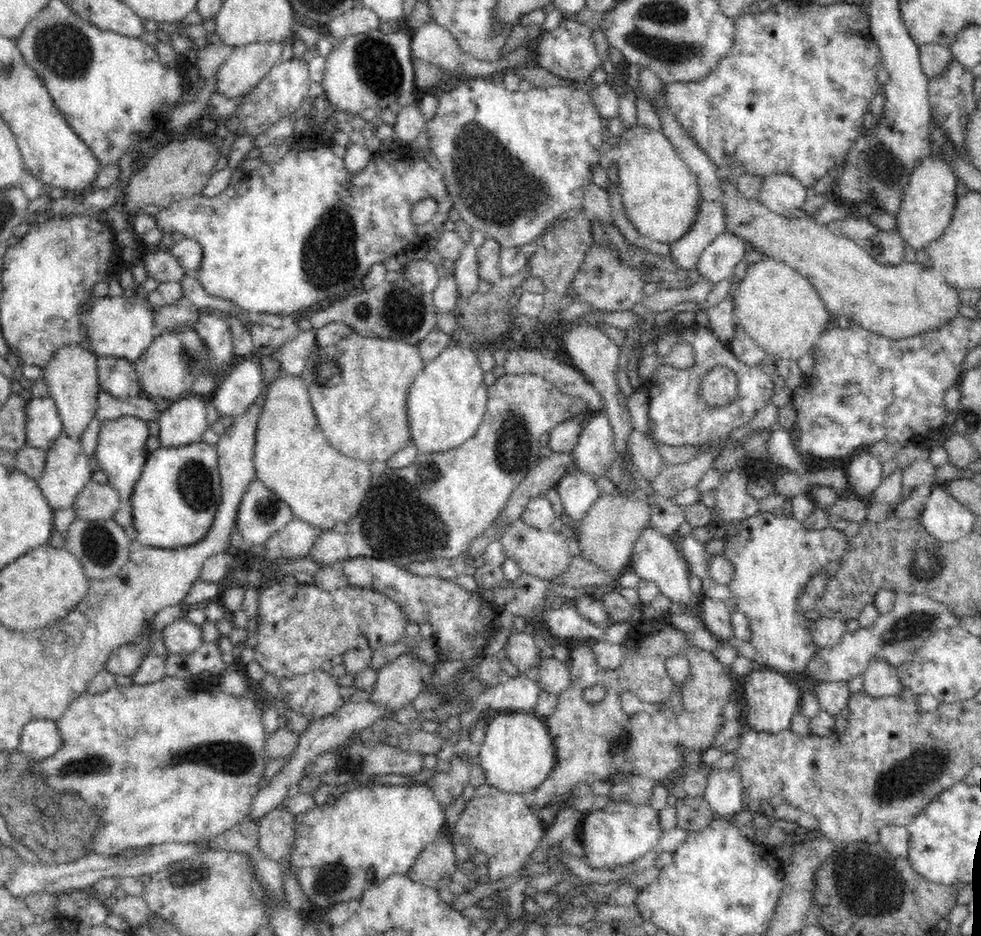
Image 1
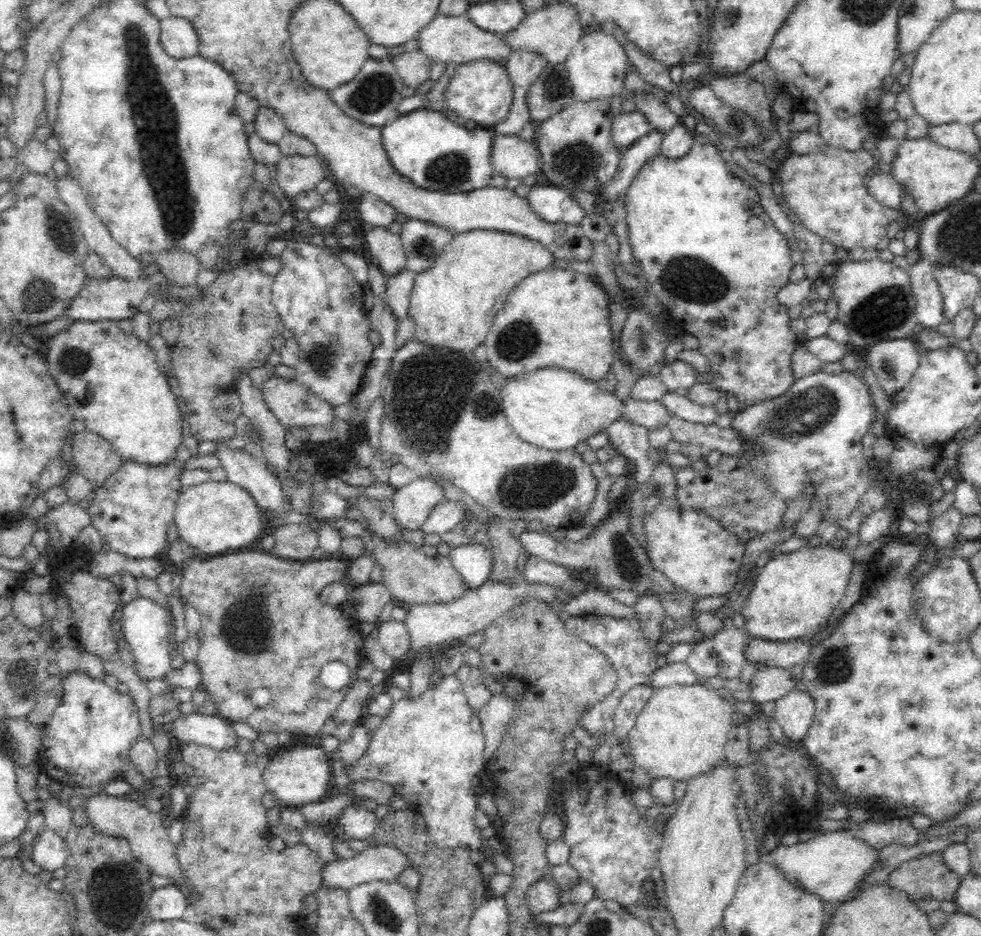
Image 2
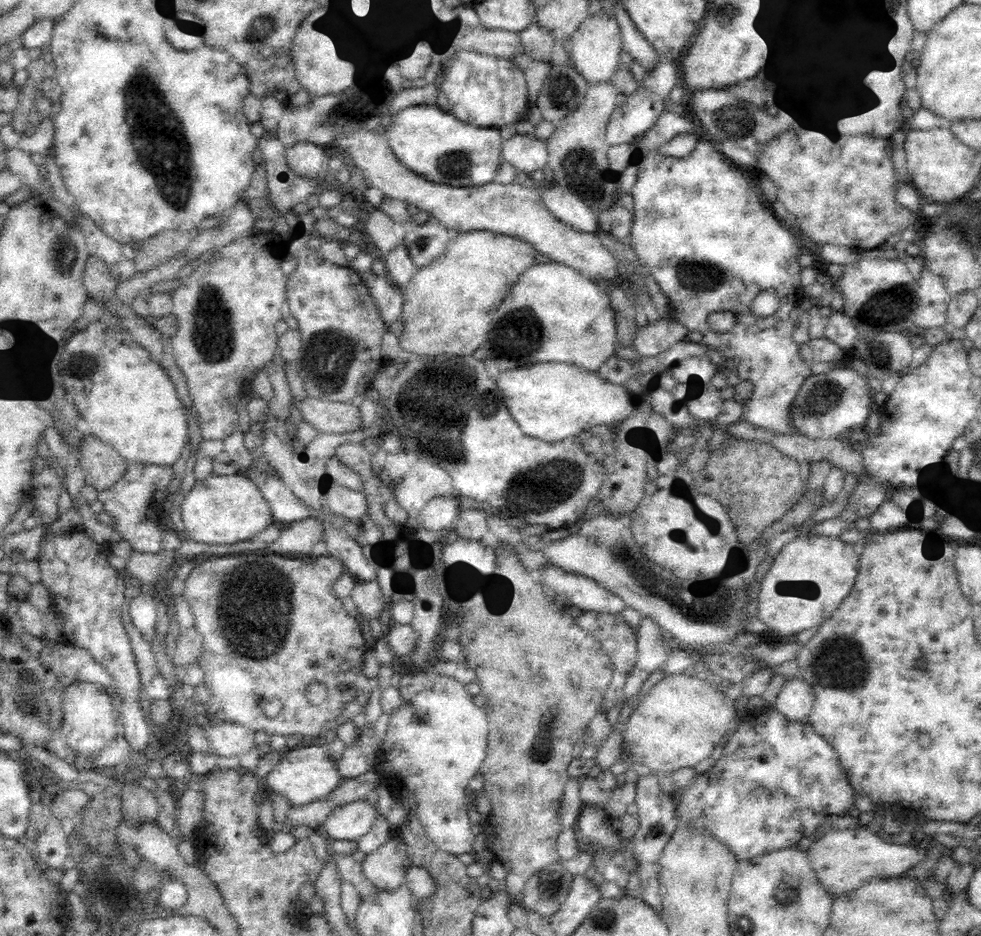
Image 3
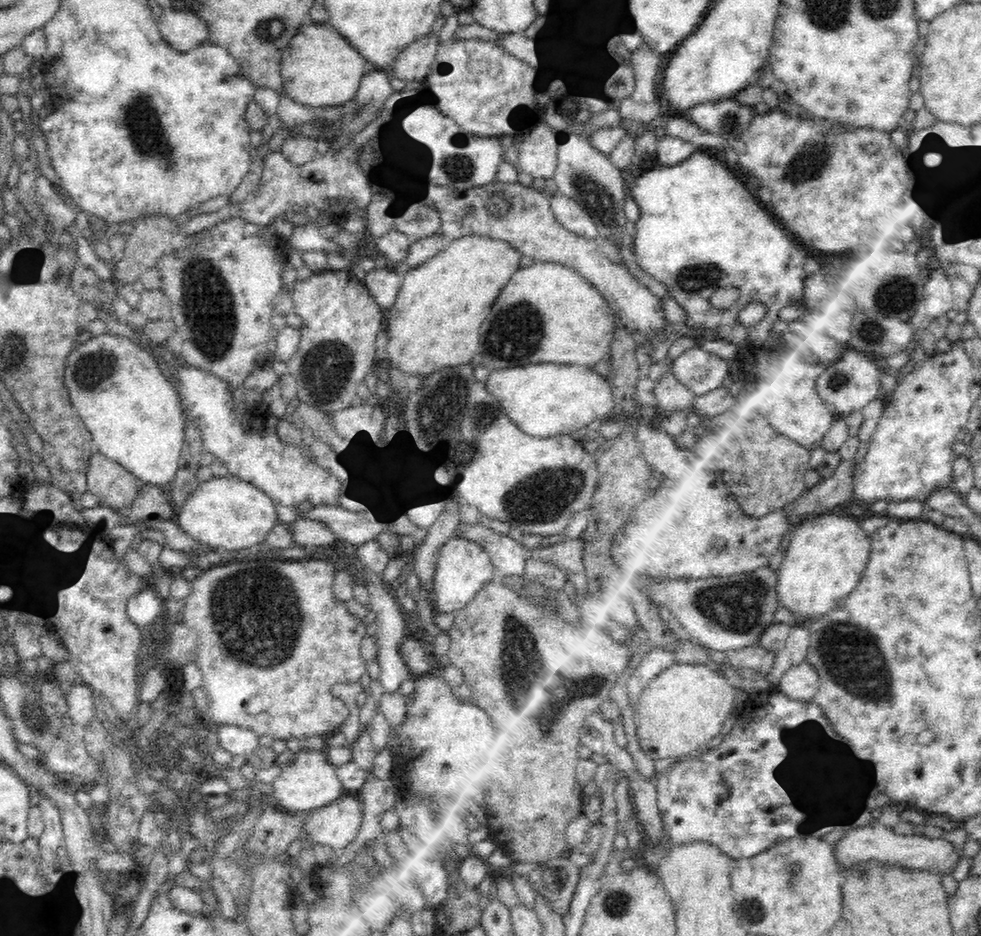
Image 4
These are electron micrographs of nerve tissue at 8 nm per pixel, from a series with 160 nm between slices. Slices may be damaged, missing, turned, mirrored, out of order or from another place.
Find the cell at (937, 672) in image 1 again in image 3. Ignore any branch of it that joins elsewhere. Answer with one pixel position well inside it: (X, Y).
(328, 886)

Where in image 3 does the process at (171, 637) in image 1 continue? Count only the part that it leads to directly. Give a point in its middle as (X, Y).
(307, 159)

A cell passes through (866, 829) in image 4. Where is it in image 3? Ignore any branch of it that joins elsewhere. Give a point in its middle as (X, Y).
(845, 860)

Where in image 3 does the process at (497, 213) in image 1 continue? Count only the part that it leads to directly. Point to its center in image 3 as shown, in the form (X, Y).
(830, 405)

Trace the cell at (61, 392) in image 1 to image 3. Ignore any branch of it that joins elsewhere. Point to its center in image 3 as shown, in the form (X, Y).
(569, 9)

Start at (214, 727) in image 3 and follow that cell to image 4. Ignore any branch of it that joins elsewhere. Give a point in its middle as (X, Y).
(235, 740)

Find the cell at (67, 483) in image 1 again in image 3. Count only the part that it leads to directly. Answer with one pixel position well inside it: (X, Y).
(502, 43)

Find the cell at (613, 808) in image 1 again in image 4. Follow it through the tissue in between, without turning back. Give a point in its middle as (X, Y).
(143, 608)

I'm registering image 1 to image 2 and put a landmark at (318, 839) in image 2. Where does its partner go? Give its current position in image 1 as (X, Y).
(841, 679)

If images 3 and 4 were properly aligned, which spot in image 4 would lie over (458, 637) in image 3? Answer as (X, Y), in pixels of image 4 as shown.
(453, 643)

